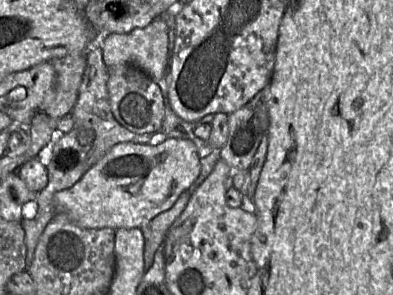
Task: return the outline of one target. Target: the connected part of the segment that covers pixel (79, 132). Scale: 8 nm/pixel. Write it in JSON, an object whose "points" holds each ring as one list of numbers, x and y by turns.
{"points":[[102,37,101,42,94,43,93,45,89,46,89,50,85,54,85,57,87,60,87,67,83,74,82,83,79,89,78,100,71,112,74,119,74,127,68,133,56,135,49,162,47,164,48,184,43,190,37,193,36,213,33,215,33,217,24,217,20,222,25,231,25,242,27,248,26,271,28,271,28,266,33,260,35,249,43,231,45,230,47,224,51,221,53,216,56,214,54,196,57,192,68,189,72,187,75,183,77,183,83,177,83,175,115,145,124,142,158,144,166,139,166,134,168,134,170,131,177,128,183,128,182,119,173,110,169,97,165,97,164,100,165,117,160,131,155,133,136,133,122,126,115,119,111,110,108,92,109,71,103,60]]}

